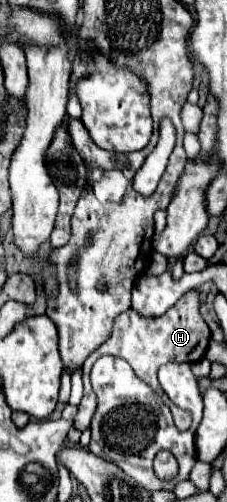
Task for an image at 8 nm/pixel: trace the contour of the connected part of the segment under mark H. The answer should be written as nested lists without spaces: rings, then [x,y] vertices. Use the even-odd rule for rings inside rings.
[[[190,289],[188,293],[184,293],[178,303],[174,307],[170,307],[164,315],[160,317],[144,317],[140,315],[138,311],[134,309],[128,309],[124,311],[122,315],[118,315],[118,319],[114,319],[114,329],[112,329],[112,335],[110,339],[100,347],[96,349],[86,361],[84,361],[84,367],[82,367],[82,379],[84,379],[84,397],[82,397],[82,403],[78,407],[78,413],[74,417],[74,427],[78,431],[86,431],[90,427],[90,421],[92,421],[92,415],[96,411],[96,395],[90,387],[90,369],[94,365],[94,361],[102,355],[116,355],[116,357],[122,357],[124,361],[130,363],[130,367],[134,369],[134,373],[146,381],[160,397],[168,399],[166,393],[162,391],[158,379],[156,379],[156,373],[158,369],[164,365],[164,363],[196,363],[200,361],[204,355],[206,355],[206,349],[208,349],[208,343],[210,343],[210,329],[208,325],[202,321],[200,313],[198,313],[198,305],[200,305],[200,297],[198,297],[198,291],[196,289]]]

